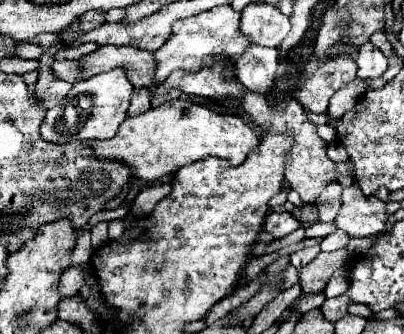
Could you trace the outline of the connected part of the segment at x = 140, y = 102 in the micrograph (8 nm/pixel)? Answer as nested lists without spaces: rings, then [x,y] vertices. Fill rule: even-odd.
[[[133,91],[131,97],[131,107],[129,107],[129,115],[139,115],[145,113],[151,107],[151,93],[149,91]]]

